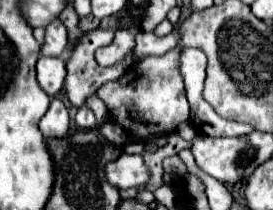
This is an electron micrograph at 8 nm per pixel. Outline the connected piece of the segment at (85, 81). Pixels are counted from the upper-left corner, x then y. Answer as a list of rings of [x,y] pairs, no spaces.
[[[97,28],[97,30],[91,30],[91,32],[83,34],[83,36],[75,42],[75,46],[73,46],[73,50],[71,50],[71,56],[69,56],[69,60],[67,60],[67,78],[65,78],[65,92],[67,92],[69,102],[71,102],[75,108],[81,108],[83,102],[85,102],[89,96],[97,94],[97,90],[99,90],[103,84],[113,82],[113,80],[119,80],[119,78],[123,76],[123,72],[129,68],[129,64],[131,64],[129,60],[123,62],[123,64],[111,66],[111,68],[103,68],[103,66],[97,64],[97,60],[95,60],[95,50],[101,48],[101,46],[111,44],[113,38],[115,38],[115,30],[111,30],[111,28]]]

